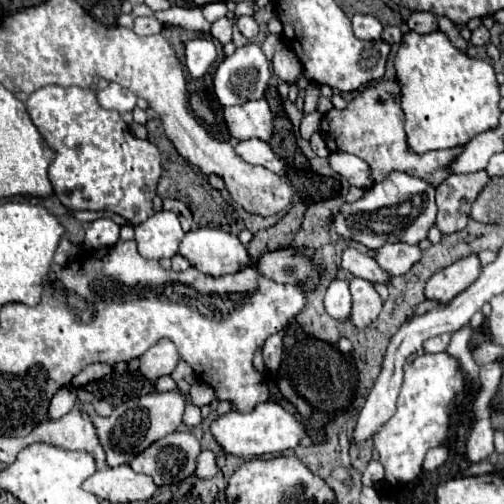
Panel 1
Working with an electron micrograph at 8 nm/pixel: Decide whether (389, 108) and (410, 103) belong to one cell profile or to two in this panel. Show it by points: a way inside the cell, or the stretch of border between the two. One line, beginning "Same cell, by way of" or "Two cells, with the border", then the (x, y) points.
Two cells, with the border (396, 80), (400, 86), (400, 105), (401, 110), (404, 112), (404, 131), (409, 150), (421, 155), (462, 145)

